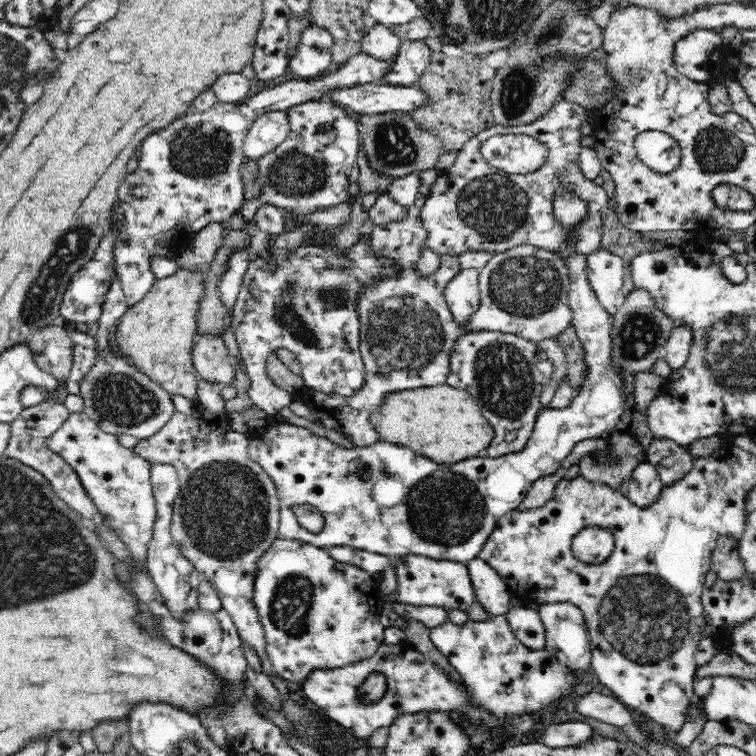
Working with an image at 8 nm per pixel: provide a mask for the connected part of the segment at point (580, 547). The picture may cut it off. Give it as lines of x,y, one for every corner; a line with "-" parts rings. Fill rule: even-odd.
586,526
573,538
571,549
574,556
583,563
600,564
613,550
613,534
599,526

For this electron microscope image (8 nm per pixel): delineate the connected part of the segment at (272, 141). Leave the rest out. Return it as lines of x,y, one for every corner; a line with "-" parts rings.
274,110
259,116
243,138
243,155
251,160
259,159
278,146
288,133
287,110

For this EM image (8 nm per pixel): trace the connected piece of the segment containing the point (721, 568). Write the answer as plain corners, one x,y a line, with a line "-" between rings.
720,536
711,554
711,571
720,579
731,581
744,574
745,566
739,553
739,540
735,537

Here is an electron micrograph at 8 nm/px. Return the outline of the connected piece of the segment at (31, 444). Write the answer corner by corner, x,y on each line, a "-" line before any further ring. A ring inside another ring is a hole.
52,399
22,408
21,413
10,423
11,435
5,448
5,456
14,458
26,464
26,466
31,466
34,470
40,471
40,474
48,479
52,489
56,491
56,496
64,499
64,502
68,503
72,509
79,512
97,531
99,537
106,543
115,558
127,565
131,558
128,545
118,537
116,530
104,525
104,513
88,497
76,471
59,454
52,452
45,444
45,440
69,417
70,413
67,407

